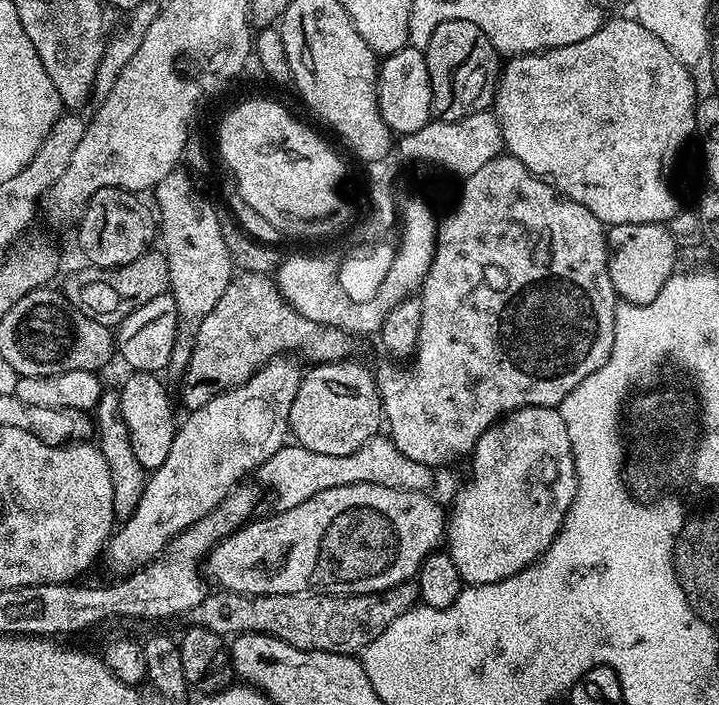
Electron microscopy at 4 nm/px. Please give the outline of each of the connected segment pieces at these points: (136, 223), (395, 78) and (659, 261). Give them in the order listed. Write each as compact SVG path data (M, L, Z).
M103 188L95 192L84 207L76 228L76 240L87 263L94 268L117 268L126 262L134 262L143 252L149 251L148 244L154 240L154 224L144 213L137 197L121 188Z
M406 46L394 54L383 57L376 77L376 89L382 118L397 137L414 134L433 119L430 74L421 49Z
M613 224L607 229L610 282L625 304L645 304L658 298L658 290L677 271L678 249L664 224Z

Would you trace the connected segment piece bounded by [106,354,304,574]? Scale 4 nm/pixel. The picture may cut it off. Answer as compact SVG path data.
M286 354L275 356L260 365L244 384L216 395L210 402L187 413L188 418L182 420L176 429L166 460L145 479L144 489L132 516L125 519L108 538L106 556L108 552L109 566L120 572L116 574L131 573L157 559L179 532L184 532L202 517L209 516L239 483L238 478L251 475L285 445L289 435L290 406L293 405L294 395L297 394L304 373L293 360Z

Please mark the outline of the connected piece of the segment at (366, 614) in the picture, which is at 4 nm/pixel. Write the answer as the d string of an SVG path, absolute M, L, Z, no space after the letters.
M415 583L395 584L385 592L372 592L368 596L326 596L323 592L303 592L302 594L266 594L265 596L243 596L237 592L223 590L209 591L198 602L198 606L190 606L182 620L193 628L205 628L225 638L235 637L242 632L265 632L268 636L278 638L298 650L307 652L329 652L343 656L356 656L394 622L394 618L402 618L410 609L417 607L418 588Z

